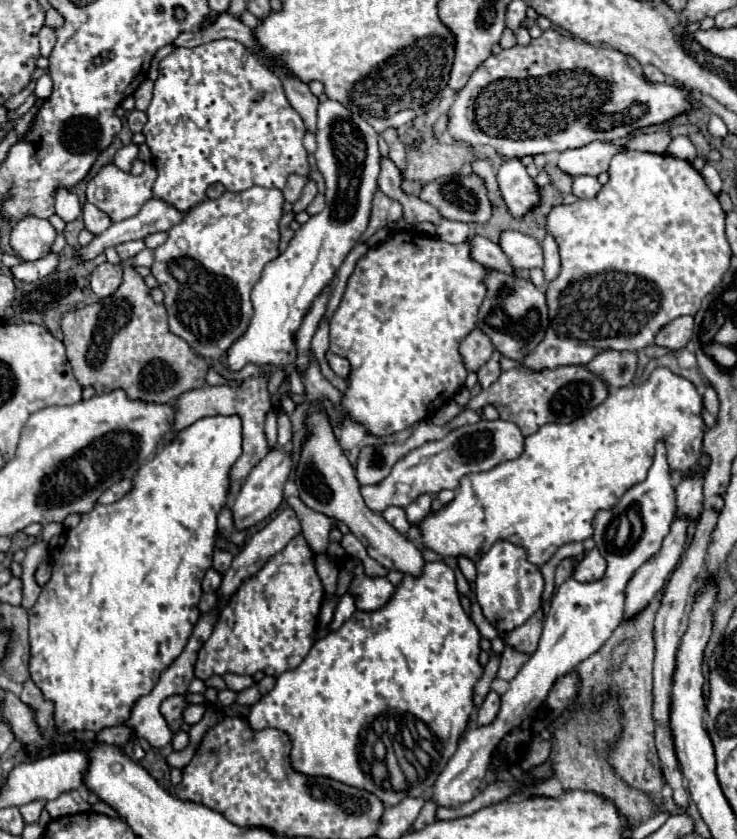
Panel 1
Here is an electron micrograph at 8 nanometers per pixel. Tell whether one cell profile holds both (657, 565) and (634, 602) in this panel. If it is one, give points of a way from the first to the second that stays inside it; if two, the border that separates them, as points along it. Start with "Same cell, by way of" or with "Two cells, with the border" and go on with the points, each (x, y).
Same cell, by way of (644, 593)

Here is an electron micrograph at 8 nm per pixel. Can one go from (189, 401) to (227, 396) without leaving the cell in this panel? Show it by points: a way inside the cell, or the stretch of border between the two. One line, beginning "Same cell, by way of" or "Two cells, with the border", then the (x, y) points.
Same cell, by way of (207, 393)

